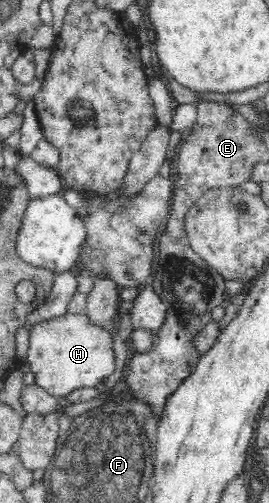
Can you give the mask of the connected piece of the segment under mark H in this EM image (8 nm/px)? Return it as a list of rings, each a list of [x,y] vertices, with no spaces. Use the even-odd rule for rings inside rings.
[[[68,312],[34,326],[29,326],[29,349],[26,358],[28,368],[34,373],[36,385],[62,399],[76,388],[94,388],[102,379],[116,373],[114,335],[109,326],[98,325],[88,314],[74,315]]]

